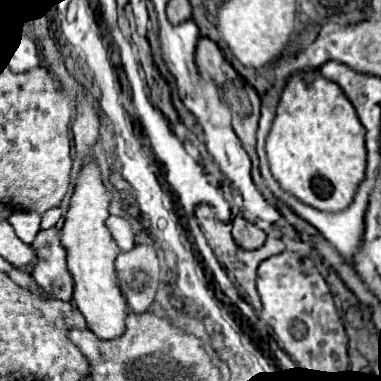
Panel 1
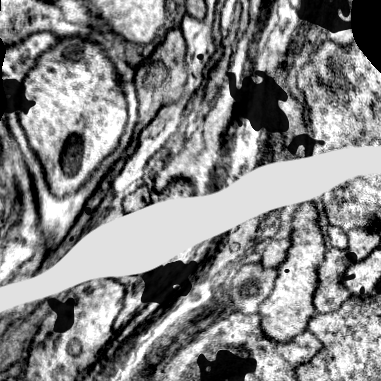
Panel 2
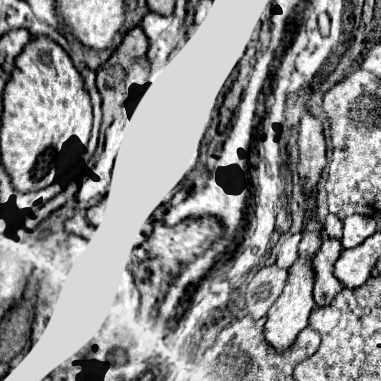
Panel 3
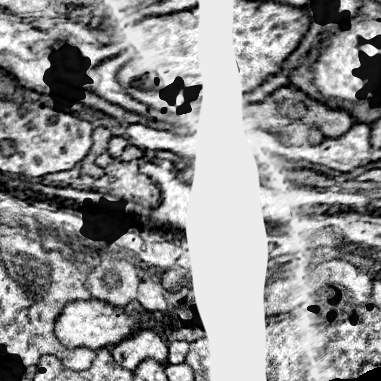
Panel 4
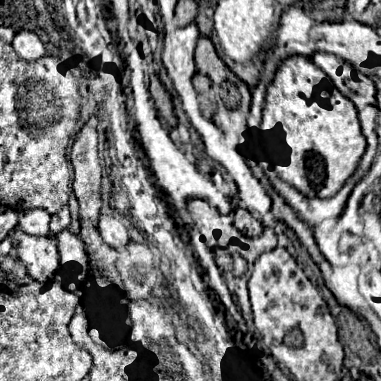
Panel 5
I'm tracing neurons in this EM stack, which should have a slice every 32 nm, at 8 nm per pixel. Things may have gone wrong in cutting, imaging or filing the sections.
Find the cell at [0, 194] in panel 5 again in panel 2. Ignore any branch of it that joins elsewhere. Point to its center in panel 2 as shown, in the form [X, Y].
[365, 118]

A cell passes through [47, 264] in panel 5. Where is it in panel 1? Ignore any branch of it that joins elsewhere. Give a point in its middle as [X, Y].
[0, 239]

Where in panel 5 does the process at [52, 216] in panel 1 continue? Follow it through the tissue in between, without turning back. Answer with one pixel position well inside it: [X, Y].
[58, 221]

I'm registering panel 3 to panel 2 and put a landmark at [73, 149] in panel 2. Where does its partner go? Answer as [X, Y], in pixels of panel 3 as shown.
[44, 164]

